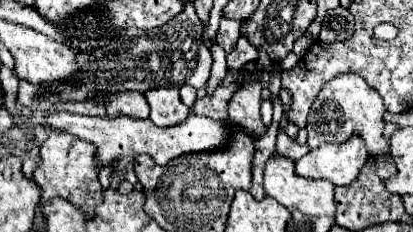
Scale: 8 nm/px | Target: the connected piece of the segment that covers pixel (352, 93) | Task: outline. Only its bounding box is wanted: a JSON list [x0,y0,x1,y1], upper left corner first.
[306,71,390,155]

